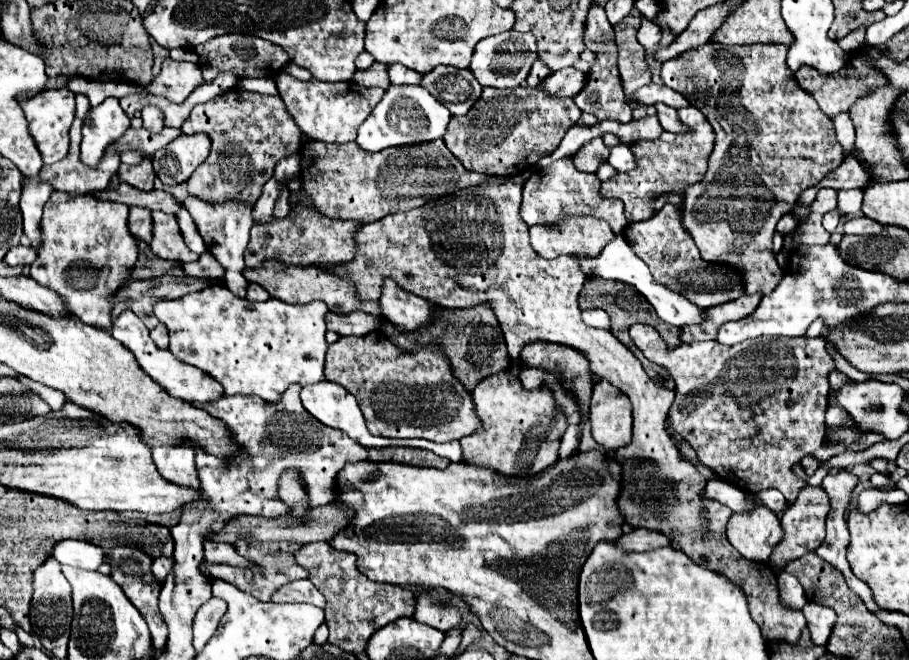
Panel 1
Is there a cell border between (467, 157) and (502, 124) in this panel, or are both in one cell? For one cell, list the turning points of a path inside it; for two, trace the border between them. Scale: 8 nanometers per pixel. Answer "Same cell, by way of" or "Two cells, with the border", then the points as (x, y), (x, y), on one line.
Same cell, by way of (490, 140)

